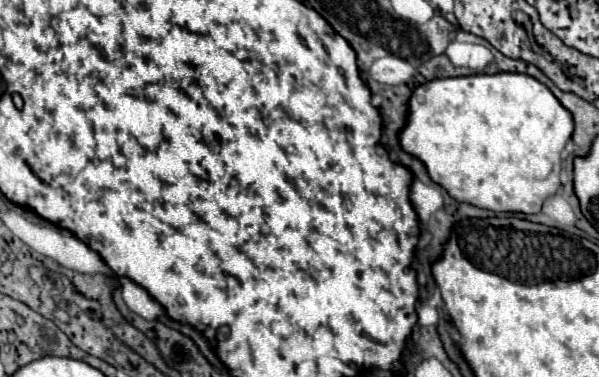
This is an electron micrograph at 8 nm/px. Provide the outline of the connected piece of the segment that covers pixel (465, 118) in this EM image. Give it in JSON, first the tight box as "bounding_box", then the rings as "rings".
{"bounding_box":[399,73,573,213],"rings":[[[479,73],[479,75],[467,75],[467,77],[445,77],[427,81],[423,85],[417,85],[407,101],[407,121],[403,129],[399,131],[399,143],[401,149],[413,157],[417,157],[425,167],[429,177],[441,185],[453,199],[471,203],[481,209],[493,209],[493,211],[513,211],[513,213],[537,213],[541,209],[541,203],[551,197],[559,189],[559,173],[561,173],[561,151],[565,149],[567,141],[573,133],[573,117],[571,113],[559,105],[557,97],[539,81],[535,81],[531,75],[521,73]]]}

